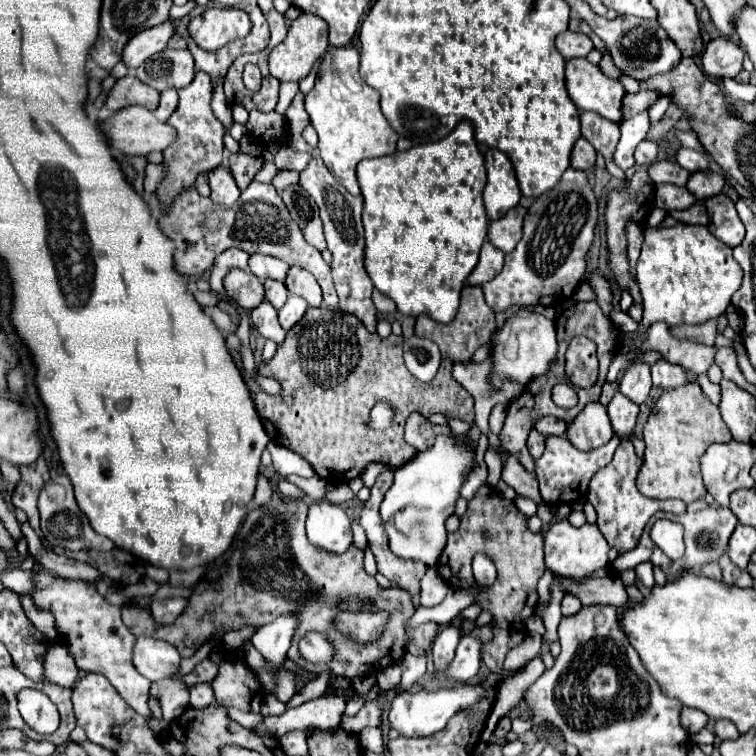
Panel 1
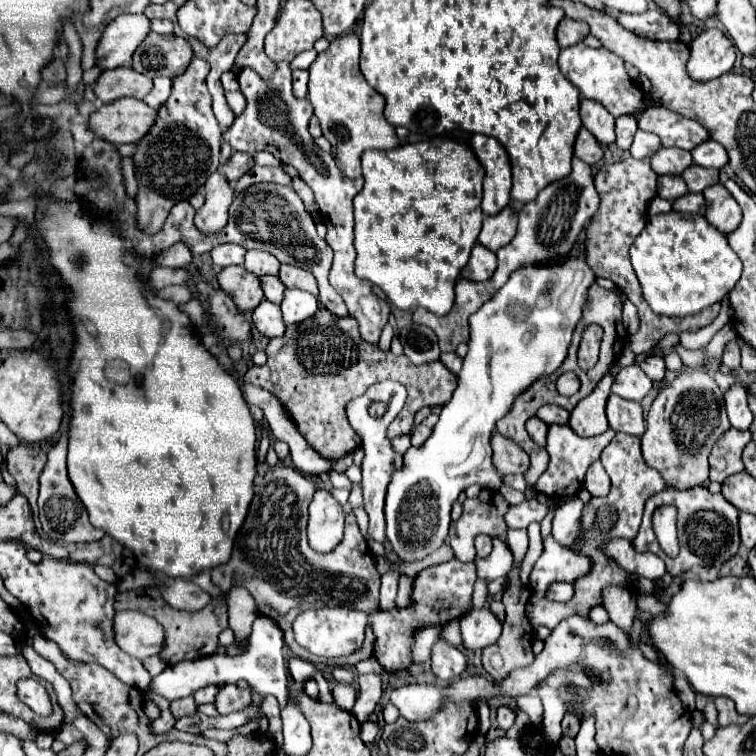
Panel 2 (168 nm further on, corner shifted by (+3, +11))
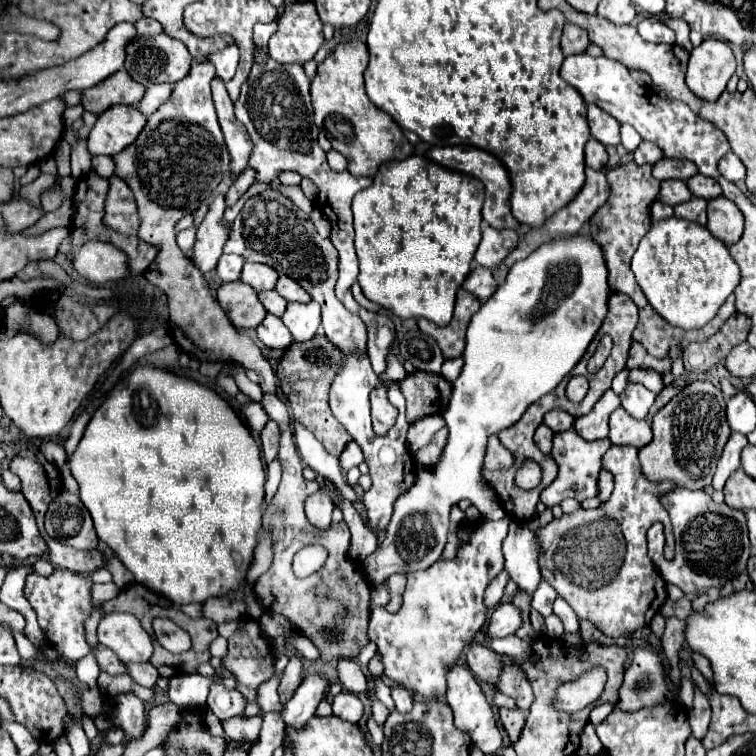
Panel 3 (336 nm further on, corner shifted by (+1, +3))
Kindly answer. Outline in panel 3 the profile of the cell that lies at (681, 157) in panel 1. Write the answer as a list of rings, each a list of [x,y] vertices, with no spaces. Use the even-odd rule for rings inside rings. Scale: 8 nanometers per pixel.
[[[729,152],[729,154],[719,162],[719,172],[721,172],[723,178],[727,178],[727,180],[731,180],[731,182],[745,180],[745,174],[747,174],[743,162],[741,162],[733,152]]]

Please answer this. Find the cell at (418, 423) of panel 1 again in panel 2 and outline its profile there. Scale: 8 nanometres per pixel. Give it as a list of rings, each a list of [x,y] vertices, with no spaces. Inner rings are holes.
[[[429,414],[421,424],[417,424],[415,428],[413,428],[413,434],[411,434],[411,444],[413,446],[421,446],[427,438],[429,438],[429,432],[433,430],[433,424],[437,422],[437,414]]]

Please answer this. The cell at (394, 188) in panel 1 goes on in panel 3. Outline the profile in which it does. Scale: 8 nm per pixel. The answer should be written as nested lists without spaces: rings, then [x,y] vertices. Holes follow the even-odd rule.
[[[411,156],[383,164],[373,184],[353,198],[355,250],[359,256],[359,284],[363,294],[397,318],[427,318],[447,326],[453,318],[455,294],[471,272],[475,250],[481,242],[481,208],[485,188],[473,176],[447,170],[429,158]]]

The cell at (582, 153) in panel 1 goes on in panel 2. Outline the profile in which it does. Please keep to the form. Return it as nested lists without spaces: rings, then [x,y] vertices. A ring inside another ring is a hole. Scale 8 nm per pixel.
[[[581,128],[579,134],[577,134],[577,140],[575,140],[575,156],[581,158],[583,162],[591,164],[591,166],[597,164],[597,162],[603,158],[603,150],[601,150],[599,142],[597,142],[595,136],[593,136],[589,130],[585,130],[585,128]]]

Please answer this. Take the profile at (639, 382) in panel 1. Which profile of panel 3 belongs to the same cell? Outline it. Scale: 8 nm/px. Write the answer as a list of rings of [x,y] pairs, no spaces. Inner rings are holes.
[[[627,384],[621,392],[621,406],[637,420],[643,420],[649,414],[649,408],[655,402],[655,394],[641,384]]]

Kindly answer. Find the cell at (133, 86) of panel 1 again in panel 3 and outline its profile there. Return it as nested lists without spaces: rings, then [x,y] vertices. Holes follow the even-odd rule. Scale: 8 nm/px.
[[[117,70],[101,84],[83,90],[81,92],[81,106],[87,112],[99,114],[113,104],[137,106],[139,100],[143,98],[143,94],[145,94],[145,88],[139,82],[131,80],[127,70]]]

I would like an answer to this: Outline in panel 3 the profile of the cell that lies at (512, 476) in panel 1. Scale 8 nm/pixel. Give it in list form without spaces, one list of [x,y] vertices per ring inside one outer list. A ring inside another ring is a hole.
[[[491,436],[489,442],[487,442],[487,452],[485,452],[483,466],[487,470],[501,470],[501,468],[509,468],[511,464],[513,464],[511,452],[507,452],[503,448],[503,444],[499,442],[497,436]]]

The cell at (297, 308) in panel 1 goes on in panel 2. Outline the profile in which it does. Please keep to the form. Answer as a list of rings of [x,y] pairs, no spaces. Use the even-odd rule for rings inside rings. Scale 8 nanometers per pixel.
[[[295,288],[285,290],[283,302],[281,302],[281,312],[283,312],[285,324],[307,320],[309,316],[313,316],[313,312],[317,312],[317,308],[319,308],[319,304],[313,294],[295,290]]]

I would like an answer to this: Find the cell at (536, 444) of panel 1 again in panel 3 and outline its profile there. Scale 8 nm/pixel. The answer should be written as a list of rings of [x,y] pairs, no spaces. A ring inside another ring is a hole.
[[[541,424],[535,432],[535,444],[543,454],[551,454],[551,440],[553,440],[553,430],[545,424]]]

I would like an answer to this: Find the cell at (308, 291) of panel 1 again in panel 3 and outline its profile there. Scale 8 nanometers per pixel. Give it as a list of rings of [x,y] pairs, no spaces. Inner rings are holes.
[[[279,276],[275,290],[287,300],[287,302],[309,302],[311,296],[289,276]]]

